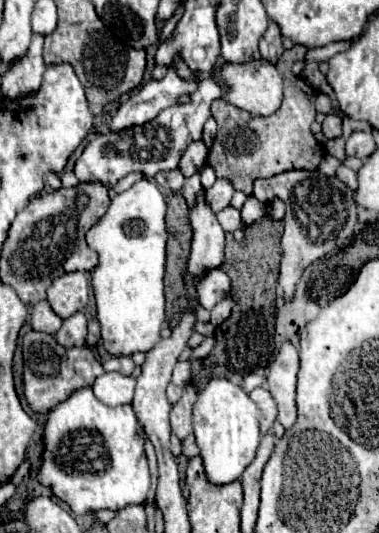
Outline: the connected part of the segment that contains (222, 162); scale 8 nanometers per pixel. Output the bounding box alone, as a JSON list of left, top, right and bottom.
[207,45,323,195]

